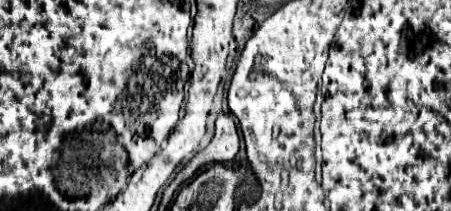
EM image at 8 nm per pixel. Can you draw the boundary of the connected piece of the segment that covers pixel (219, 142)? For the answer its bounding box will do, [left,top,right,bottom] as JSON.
[174,113,238,185]

